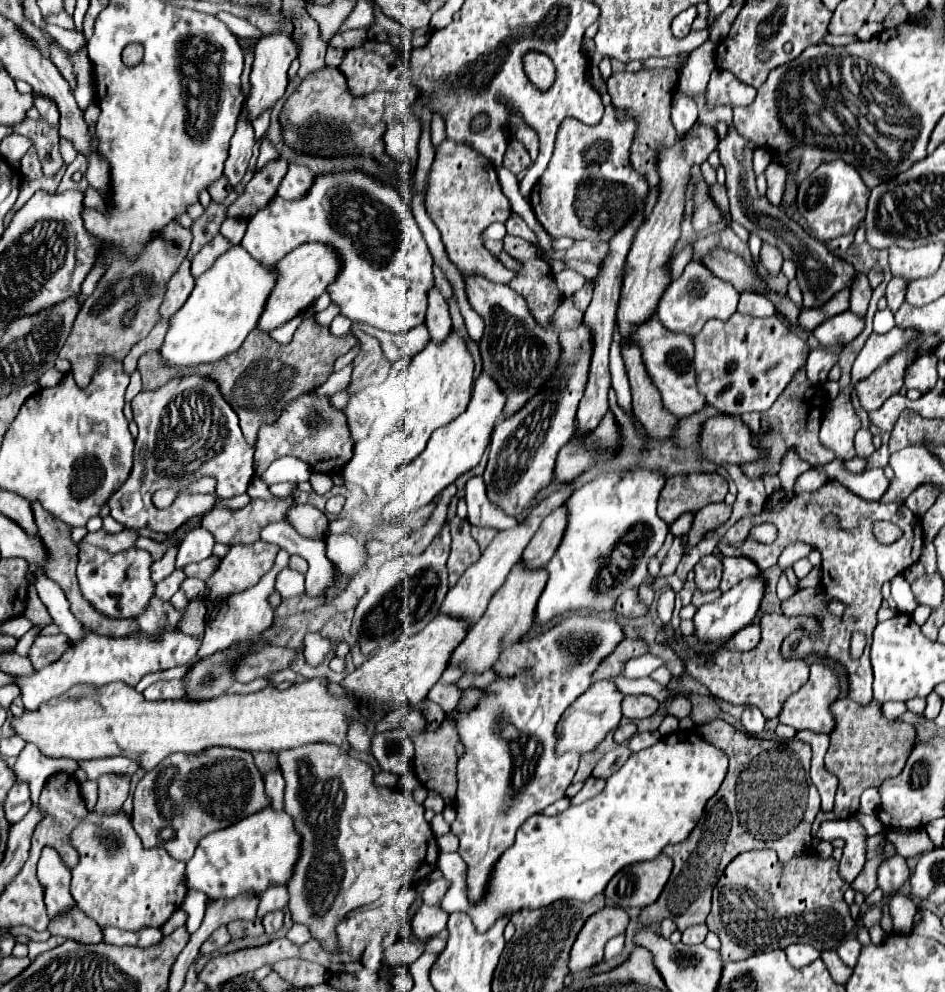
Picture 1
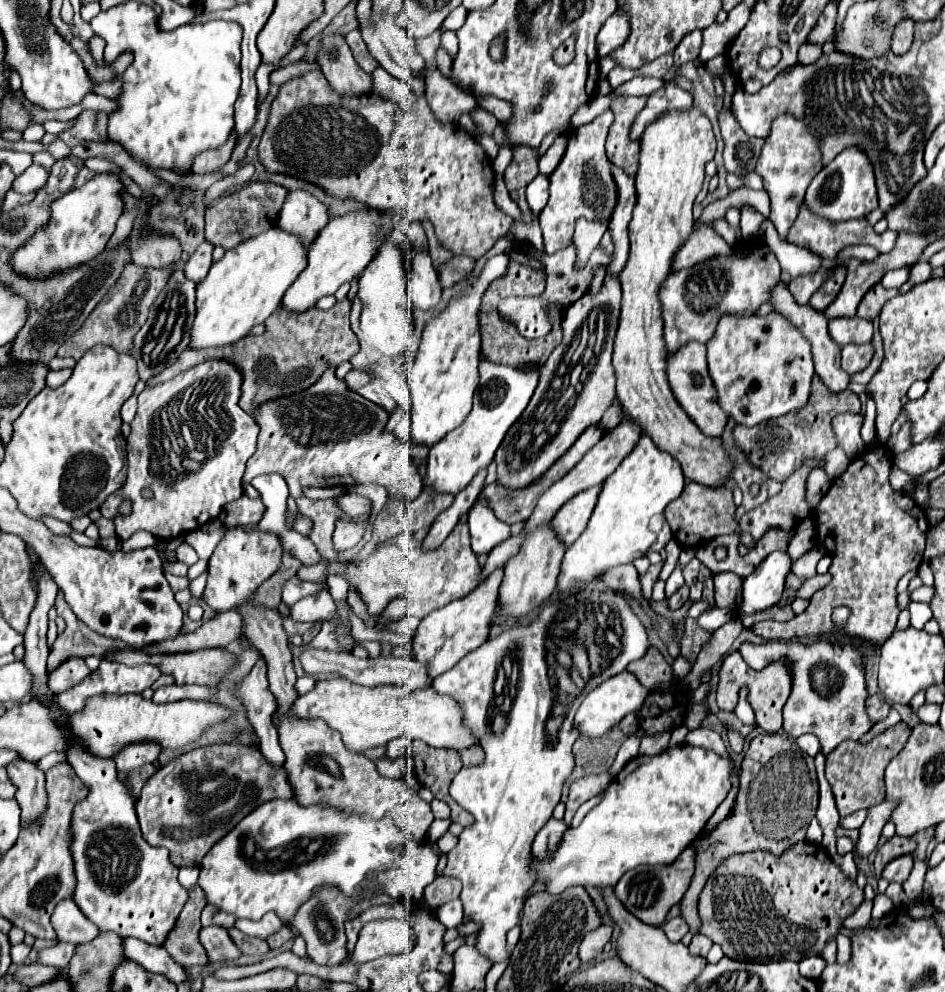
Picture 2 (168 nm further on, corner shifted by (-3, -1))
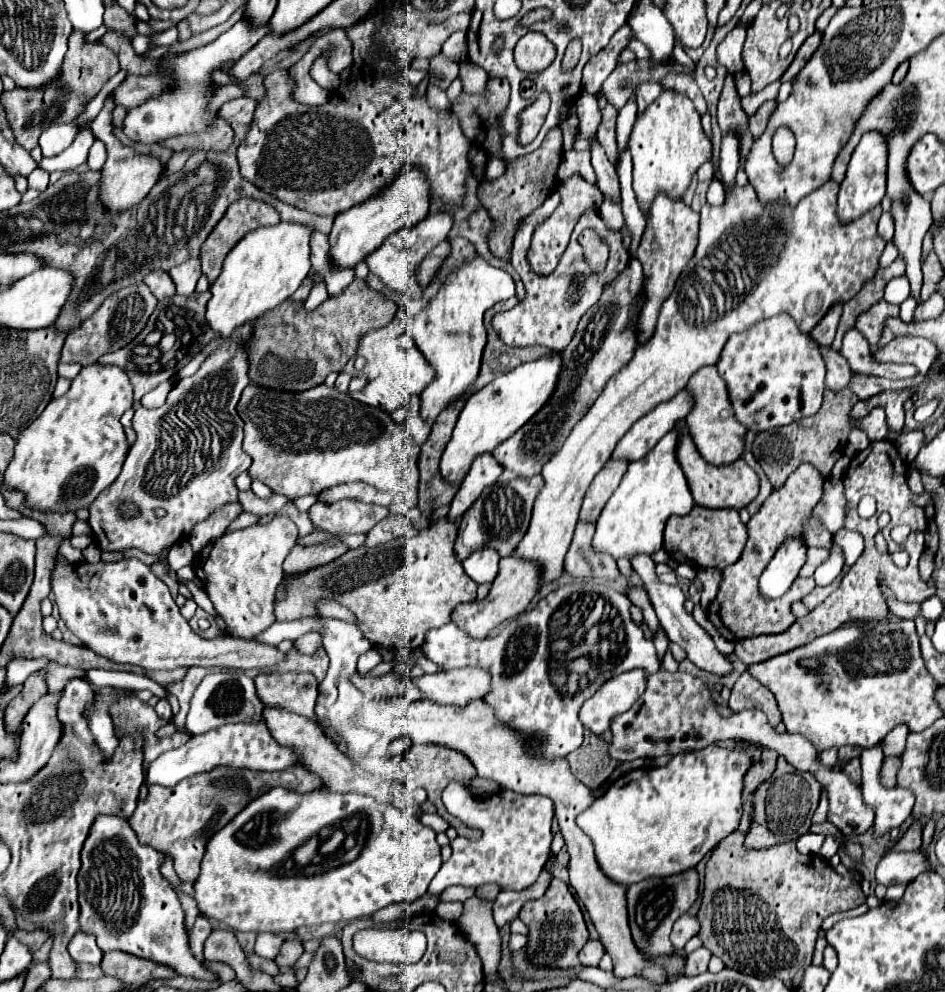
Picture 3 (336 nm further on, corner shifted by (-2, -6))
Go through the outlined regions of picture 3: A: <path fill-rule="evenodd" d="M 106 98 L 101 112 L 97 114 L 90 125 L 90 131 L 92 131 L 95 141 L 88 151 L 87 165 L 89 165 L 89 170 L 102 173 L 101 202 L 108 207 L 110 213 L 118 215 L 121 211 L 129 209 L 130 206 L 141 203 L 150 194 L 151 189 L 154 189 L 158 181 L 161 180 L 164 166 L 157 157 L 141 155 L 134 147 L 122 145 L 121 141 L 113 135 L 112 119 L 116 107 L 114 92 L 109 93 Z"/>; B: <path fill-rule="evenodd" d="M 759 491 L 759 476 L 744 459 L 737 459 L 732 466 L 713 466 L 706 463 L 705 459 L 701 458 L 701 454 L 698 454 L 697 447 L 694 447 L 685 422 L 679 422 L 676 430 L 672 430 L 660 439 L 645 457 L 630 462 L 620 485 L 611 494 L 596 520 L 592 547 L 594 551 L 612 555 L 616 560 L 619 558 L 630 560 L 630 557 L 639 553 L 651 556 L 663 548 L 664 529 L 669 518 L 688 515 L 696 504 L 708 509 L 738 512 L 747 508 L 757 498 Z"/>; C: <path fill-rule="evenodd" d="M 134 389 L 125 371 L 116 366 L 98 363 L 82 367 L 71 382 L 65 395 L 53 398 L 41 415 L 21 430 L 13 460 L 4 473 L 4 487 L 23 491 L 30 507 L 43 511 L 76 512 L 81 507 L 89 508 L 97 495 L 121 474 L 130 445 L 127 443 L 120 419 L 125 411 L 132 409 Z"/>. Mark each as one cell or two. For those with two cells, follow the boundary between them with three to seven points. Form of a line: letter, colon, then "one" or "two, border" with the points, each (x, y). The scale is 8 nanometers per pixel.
A: two, border (95, 140), (98, 139), (103, 143), (107, 153), (100, 172)
B: two, border (676, 429), (679, 433), (676, 458), (683, 471), (690, 495), (695, 504)
C: one

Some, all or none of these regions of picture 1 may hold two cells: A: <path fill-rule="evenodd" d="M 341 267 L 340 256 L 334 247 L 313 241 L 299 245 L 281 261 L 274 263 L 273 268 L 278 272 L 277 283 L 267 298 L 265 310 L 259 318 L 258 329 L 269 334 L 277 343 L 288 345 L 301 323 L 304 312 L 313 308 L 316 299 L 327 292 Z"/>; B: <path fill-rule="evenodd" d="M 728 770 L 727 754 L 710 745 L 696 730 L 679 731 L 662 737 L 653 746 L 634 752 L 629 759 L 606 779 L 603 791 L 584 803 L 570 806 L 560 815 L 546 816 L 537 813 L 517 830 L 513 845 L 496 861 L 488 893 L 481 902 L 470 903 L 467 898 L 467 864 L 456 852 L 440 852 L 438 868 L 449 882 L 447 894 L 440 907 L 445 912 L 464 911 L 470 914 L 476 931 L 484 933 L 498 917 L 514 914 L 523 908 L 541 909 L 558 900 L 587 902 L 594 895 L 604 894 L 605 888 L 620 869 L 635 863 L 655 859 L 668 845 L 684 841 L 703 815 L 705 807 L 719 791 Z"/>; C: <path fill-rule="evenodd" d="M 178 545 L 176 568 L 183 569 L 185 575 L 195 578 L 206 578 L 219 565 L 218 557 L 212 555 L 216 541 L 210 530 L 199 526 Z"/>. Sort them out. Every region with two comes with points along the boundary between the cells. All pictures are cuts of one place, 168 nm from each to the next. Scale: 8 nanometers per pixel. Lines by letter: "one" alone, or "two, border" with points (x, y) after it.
A: two, border (302, 315), (300, 313), (297, 314), (293, 318), (272, 328), (267, 333)
B: one
C: two, border (211, 555), (201, 561), (189, 562), (182, 568)

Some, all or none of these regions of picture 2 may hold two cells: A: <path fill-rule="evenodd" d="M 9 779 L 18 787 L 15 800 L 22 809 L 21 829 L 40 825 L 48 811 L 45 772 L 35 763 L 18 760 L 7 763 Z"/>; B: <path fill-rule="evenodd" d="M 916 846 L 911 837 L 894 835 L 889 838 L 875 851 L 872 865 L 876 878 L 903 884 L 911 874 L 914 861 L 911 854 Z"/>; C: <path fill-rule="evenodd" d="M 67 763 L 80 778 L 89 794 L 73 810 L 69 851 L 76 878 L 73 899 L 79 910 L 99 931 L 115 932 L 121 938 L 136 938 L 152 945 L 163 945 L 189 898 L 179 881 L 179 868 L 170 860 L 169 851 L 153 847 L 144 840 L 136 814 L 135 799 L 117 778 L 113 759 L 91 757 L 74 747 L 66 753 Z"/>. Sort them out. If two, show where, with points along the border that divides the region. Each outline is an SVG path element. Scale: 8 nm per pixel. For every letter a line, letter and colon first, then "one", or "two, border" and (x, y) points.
A: one
B: two, border (910, 854), (904, 853), (894, 857), (883, 868), (881, 877)
C: one

